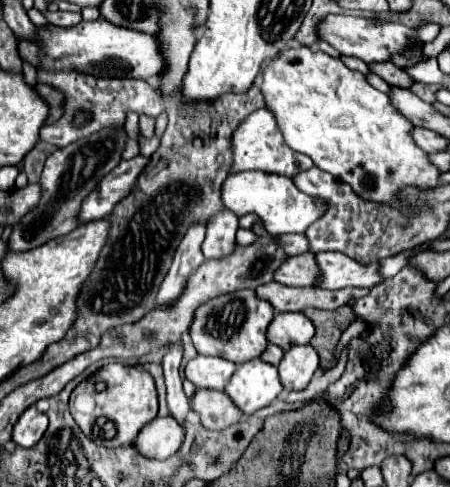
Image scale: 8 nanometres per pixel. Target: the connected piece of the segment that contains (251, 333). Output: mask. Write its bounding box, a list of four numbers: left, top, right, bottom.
[190,289,274,363]

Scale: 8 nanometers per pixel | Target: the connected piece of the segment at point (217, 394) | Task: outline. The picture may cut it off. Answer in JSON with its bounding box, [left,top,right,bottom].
[190,389,242,429]

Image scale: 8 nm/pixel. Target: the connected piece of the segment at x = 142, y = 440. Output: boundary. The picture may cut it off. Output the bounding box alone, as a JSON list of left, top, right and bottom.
[136,417,184,459]

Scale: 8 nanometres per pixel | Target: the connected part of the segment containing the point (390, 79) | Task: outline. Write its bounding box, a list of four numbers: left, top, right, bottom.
[368,61,414,89]

